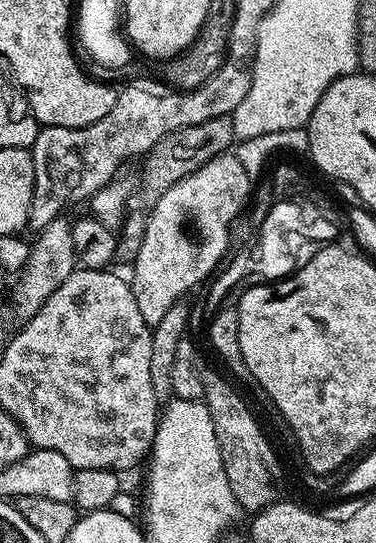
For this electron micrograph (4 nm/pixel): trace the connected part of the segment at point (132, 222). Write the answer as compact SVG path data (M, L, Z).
M229 117L200 121L200 125L188 125L184 129L176 129L160 137L160 141L156 141L156 145L141 160L142 183L140 179L134 194L130 197L128 210L120 223L122 235L120 231L117 236L117 258L133 261L138 256L151 209L156 205L156 201L160 201L160 197L164 197L164 193L168 193L168 189L172 189L172 185L176 185L176 181L200 169L200 165L204 165L214 155L227 154L235 143L232 121Z

